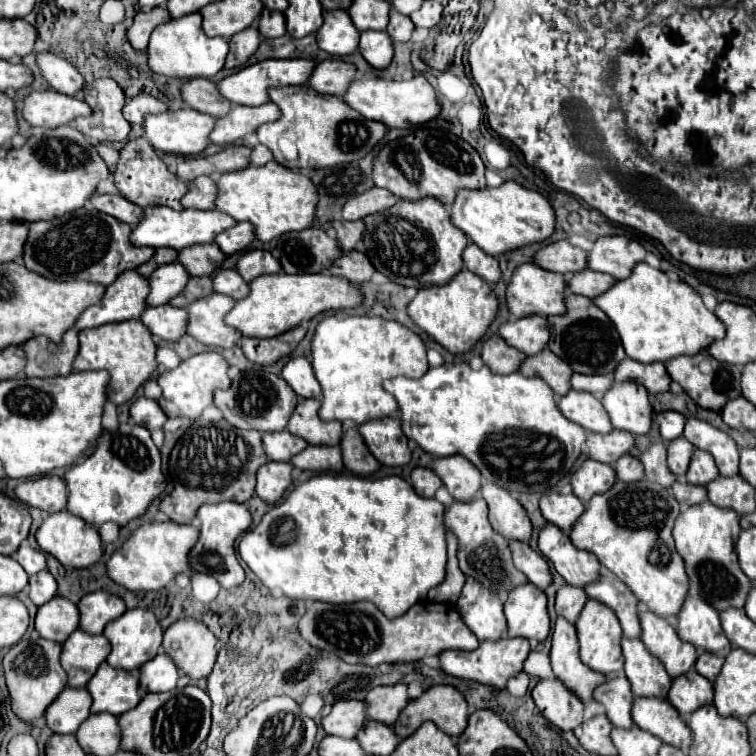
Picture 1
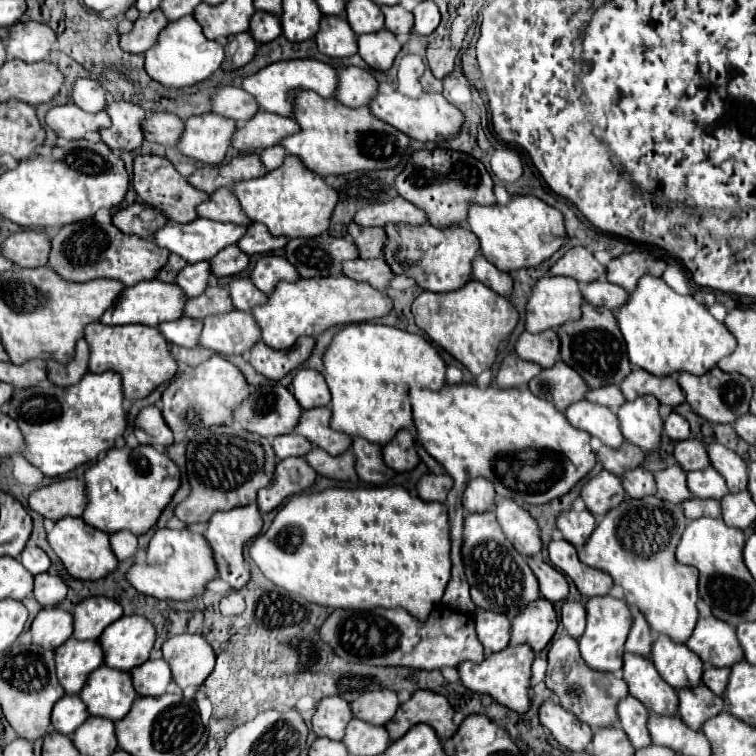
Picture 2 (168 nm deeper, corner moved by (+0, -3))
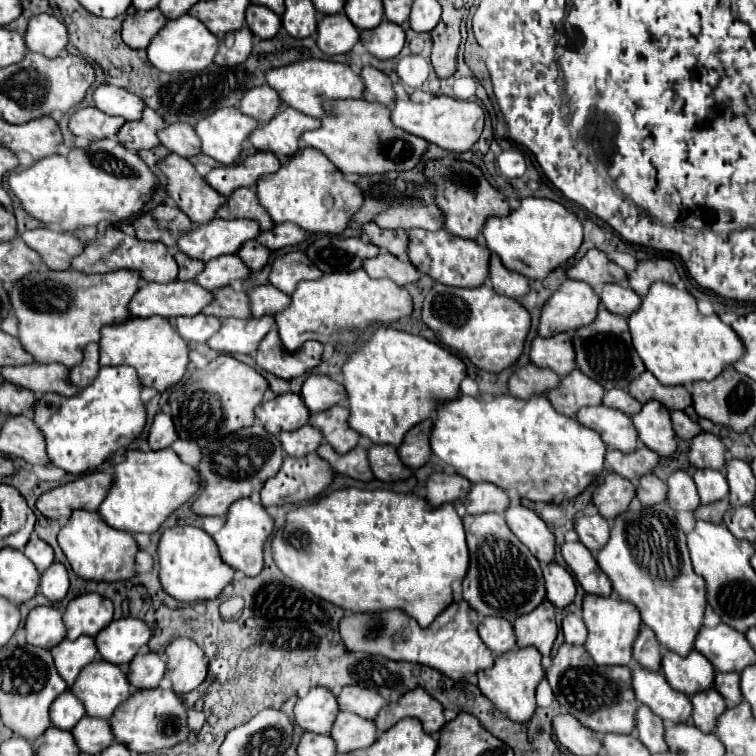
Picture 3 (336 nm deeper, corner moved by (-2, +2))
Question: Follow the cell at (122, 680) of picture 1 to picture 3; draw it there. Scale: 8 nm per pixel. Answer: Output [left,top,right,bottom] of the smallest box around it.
[72,660,130,720]

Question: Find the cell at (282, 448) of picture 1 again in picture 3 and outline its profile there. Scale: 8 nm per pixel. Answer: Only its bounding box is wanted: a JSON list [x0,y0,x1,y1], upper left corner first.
[280,424,322,456]

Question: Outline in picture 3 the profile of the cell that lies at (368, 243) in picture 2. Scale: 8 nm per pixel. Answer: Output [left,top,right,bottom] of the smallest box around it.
[362,222,408,258]

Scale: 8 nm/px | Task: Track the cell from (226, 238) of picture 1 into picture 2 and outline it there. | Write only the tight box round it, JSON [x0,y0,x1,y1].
[238,223,290,255]

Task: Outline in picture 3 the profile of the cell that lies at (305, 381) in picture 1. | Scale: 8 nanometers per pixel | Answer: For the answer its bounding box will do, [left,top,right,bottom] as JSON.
[300,374,346,412]

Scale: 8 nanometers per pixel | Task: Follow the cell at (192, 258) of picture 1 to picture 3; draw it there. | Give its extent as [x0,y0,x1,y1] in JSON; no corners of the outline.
[236,240,270,272]

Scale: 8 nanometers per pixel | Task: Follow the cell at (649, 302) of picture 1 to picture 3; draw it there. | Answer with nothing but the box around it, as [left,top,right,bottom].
[628,282,744,384]

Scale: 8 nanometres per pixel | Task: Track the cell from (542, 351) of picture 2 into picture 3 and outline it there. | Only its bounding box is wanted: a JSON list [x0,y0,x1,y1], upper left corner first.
[530,332,576,376]

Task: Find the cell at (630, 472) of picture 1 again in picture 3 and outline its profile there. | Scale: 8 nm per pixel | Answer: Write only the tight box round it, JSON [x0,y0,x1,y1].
[636,474,666,506]

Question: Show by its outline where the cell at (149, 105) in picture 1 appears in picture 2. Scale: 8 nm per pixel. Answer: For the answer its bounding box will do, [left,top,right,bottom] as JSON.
[142,113,182,147]

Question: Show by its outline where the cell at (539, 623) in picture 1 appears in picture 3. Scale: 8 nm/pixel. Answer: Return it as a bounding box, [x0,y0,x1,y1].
[514,600,558,656]

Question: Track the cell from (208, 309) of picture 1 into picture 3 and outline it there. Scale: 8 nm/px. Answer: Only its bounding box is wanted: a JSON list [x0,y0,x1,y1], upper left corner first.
[208,316,272,354]

